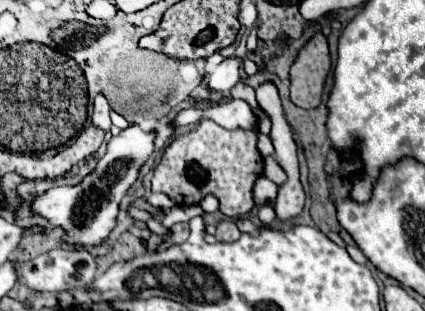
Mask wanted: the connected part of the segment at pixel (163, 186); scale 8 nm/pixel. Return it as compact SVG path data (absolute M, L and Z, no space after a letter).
M201 120L199 130L177 136L171 142L171 146L165 150L163 160L159 162L153 174L153 192L165 192L177 204L183 204L183 206L199 204L203 196L215 194L221 202L221 212L231 218L239 218L251 212L253 208L253 186L259 174L261 174L261 154L257 150L257 136L253 130L243 130L243 128L227 130L212 120Z

